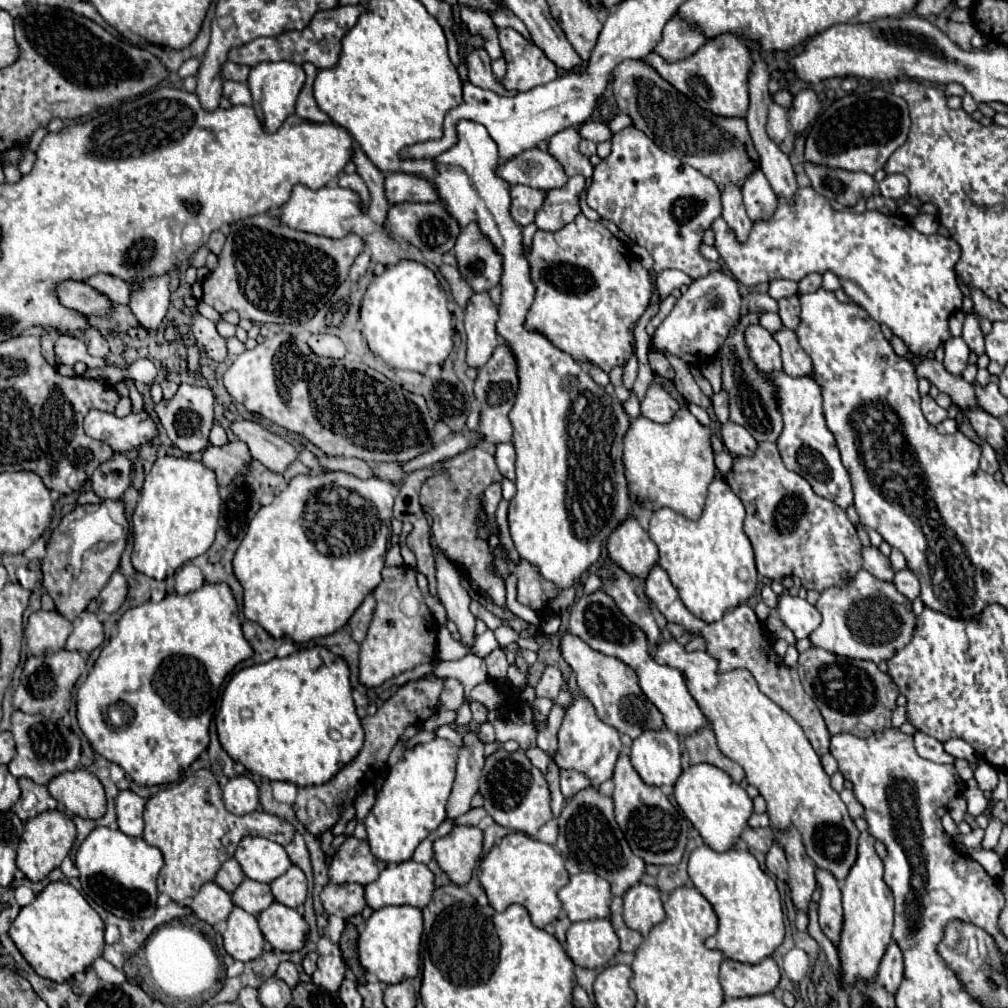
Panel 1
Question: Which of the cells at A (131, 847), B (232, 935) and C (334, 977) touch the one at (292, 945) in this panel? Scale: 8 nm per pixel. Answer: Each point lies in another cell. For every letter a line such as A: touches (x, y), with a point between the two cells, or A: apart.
A: apart
B: touches (260, 929)
C: apart

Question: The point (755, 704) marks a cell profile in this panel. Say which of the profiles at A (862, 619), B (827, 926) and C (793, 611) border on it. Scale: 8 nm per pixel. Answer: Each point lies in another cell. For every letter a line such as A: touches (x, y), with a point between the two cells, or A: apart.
A: apart
B: touches (830, 873)
C: apart

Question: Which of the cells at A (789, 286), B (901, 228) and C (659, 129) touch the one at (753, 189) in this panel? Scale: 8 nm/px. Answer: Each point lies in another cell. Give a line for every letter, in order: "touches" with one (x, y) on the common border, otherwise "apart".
A: apart
B: touches (772, 214)
C: touches (748, 177)

